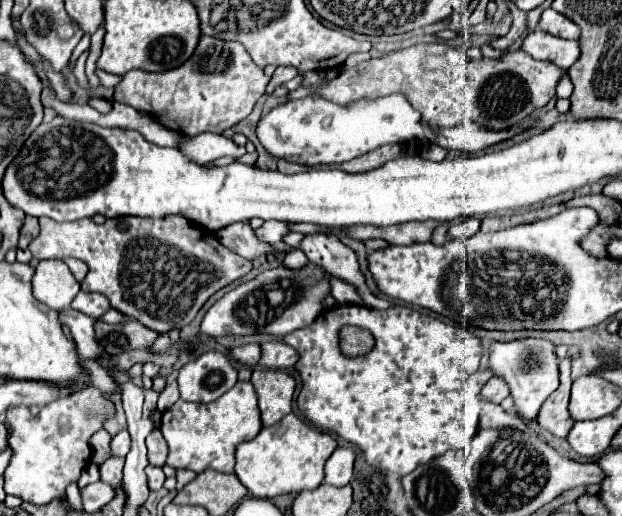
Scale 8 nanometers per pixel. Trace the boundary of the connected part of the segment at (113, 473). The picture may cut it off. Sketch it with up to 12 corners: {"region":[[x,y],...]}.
{"region":[[109,458],[99,470],[101,480],[119,486],[125,458]]}

